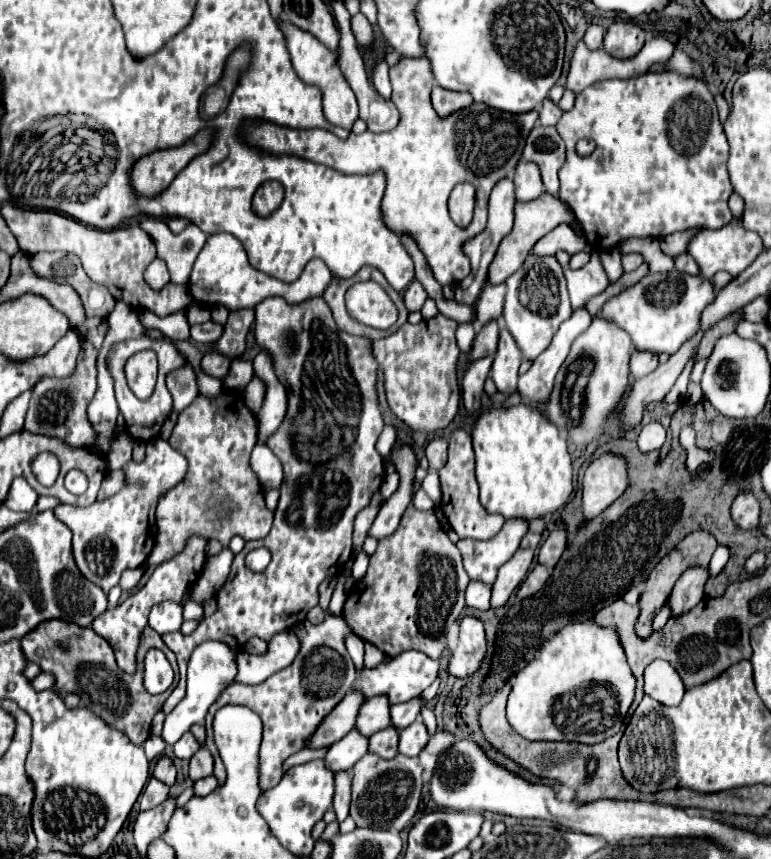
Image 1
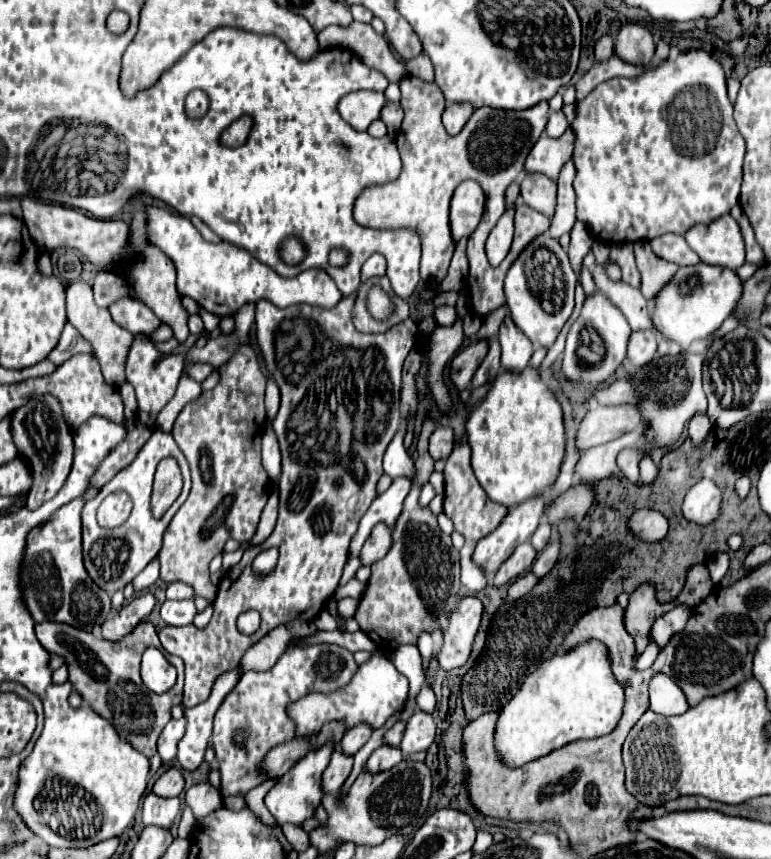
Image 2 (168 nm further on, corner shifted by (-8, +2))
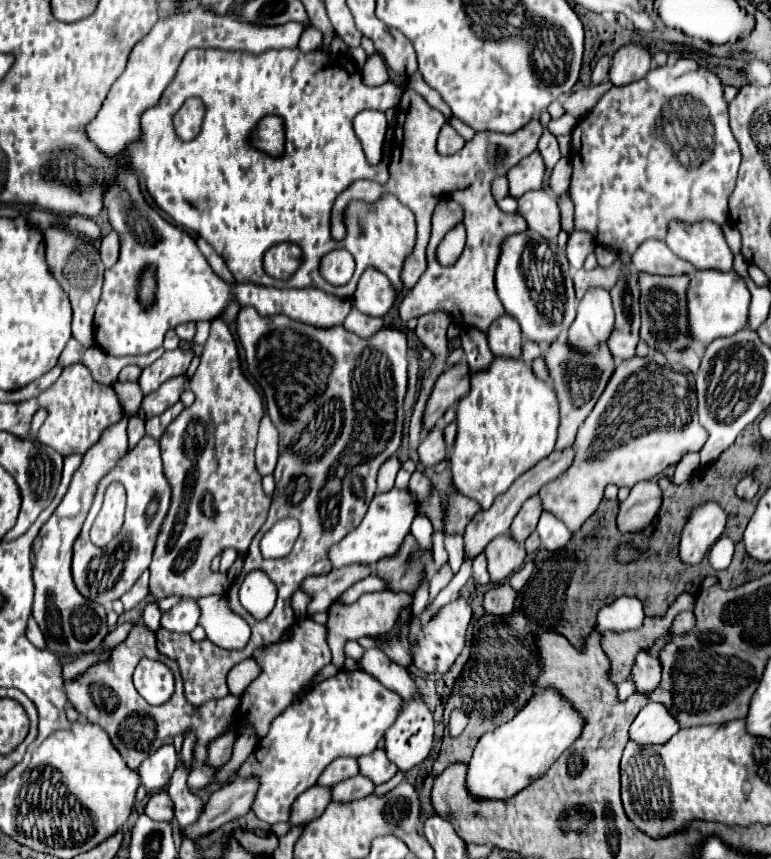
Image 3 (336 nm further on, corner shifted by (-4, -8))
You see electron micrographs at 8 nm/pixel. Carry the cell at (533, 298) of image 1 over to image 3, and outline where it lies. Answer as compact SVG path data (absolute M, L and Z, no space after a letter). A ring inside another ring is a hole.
M530 228L508 236L500 246L496 290L506 312L520 322L522 336L538 344L554 342L576 316L576 296L564 250L560 250L556 240L542 238Z

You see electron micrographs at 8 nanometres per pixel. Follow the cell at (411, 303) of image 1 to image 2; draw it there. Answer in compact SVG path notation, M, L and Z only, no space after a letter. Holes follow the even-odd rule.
M404 76L400 80L400 92L402 92L400 104L404 104L404 124L402 124L402 128L400 128L400 132L396 136L396 144L398 144L398 150L400 150L400 156L402 156L404 170L390 184L366 188L360 194L360 198L356 200L354 218L356 218L356 222L360 222L364 226L370 226L370 228L384 228L384 230L390 230L390 228L392 230L408 228L408 230L414 230L420 236L420 240L422 240L420 278L428 280L426 286L430 288L428 292L422 294L422 300L432 300L434 298L434 288L448 274L448 266L450 266L450 260L452 260L452 254L454 254L454 248L456 248L456 242L452 242L452 238L454 240L456 238L460 240L460 236L468 238L466 253L469 262L469 272L465 280L466 290L469 294L471 310L482 314L482 316L486 316L488 312L492 312L492 310L496 310L496 308L500 308L500 306L506 304L503 281L506 278L509 267L520 256L522 250L536 236L545 233L548 230L548 226L550 226L550 218L544 218L544 214L532 210L530 206L518 204L516 216L514 216L514 236L510 250L498 267L488 270L488 258L486 252L484 252L484 244L486 244L490 230L496 226L496 218L499 220L505 213L506 189L514 180L518 180L520 174L524 172L526 156L528 156L528 152L532 150L532 146L536 144L536 140L540 138L540 134L546 128L546 122L548 122L548 102L540 102L540 104L532 106L532 110L522 110L522 112L512 112L512 110L506 110L504 112L504 110L496 110L496 108L490 108L490 106L480 108L480 110L476 110L470 116L470 120L466 122L466 126L462 128L460 134L448 136L442 123L442 114L446 107L446 101L440 88L436 86L436 82L426 82L426 80L416 78L416 76ZM448 206L450 206L452 234L450 234L450 226L448 226Z

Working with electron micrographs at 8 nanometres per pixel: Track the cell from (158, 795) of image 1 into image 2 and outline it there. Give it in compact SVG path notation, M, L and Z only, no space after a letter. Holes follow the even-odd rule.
M152 792L146 794L142 804L142 822L146 826L162 826L170 828L176 816L180 814L180 800L178 798L160 798Z

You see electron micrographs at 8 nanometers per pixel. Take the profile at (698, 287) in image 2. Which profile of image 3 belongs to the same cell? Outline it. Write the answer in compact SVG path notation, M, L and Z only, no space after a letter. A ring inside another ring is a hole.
M736 270L694 272L692 282L688 286L688 324L694 344L708 346L716 338L732 336L742 328L746 328L748 306L750 306L750 292L746 288L746 282L736 274Z

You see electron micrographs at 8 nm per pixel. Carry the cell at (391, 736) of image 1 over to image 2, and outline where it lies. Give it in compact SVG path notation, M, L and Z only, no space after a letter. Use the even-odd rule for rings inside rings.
M380 746L372 752L370 760L366 762L364 770L366 772L380 772L380 770L390 770L392 766L396 766L402 760L402 752L398 748L392 746Z

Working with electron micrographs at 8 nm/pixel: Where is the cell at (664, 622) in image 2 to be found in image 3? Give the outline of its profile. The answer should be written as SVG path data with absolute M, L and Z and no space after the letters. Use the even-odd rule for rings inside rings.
M642 650L636 656L636 664L632 668L632 680L636 686L636 692L646 696L660 684L660 660L648 656L646 650Z

